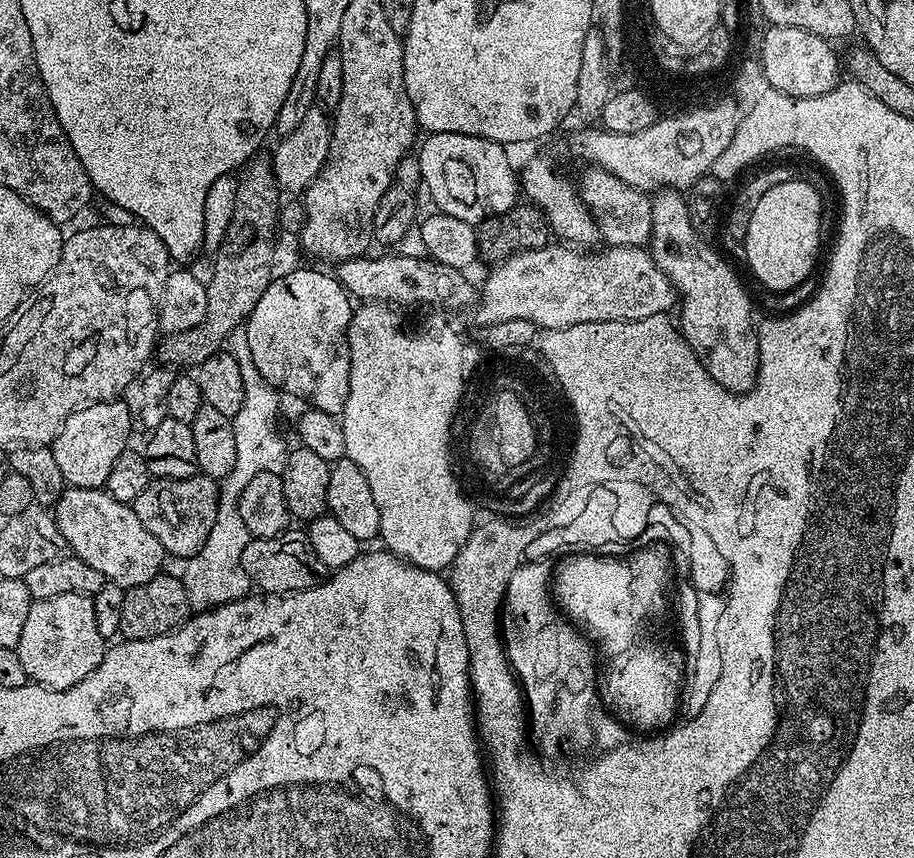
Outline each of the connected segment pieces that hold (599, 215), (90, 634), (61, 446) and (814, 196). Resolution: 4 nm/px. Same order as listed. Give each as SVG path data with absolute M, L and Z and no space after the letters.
M589 167L578 188L580 199L596 221L599 237L609 247L643 247L651 241L653 212L647 193L623 183L604 168Z
M58 594L58 598L33 600L30 615L26 617L26 626L22 629L22 638L16 647L18 658L22 658L22 667L26 669L29 681L41 688L69 688L86 674L90 674L102 662L106 651L106 638L98 634L98 622L94 622L94 602L91 596L82 594Z
M113 398L111 400L97 400L95 404L86 404L83 408L76 409L66 418L66 422L60 428L60 433L54 437L51 442L51 450L54 454L54 462L58 462L58 470L62 470L62 478L64 479L65 485L71 486L73 488L104 488L104 483L106 478L110 478L110 469L114 467L114 462L118 462L118 454L129 451L130 444L128 444L128 439L132 436L132 420L134 424L134 412L127 408L123 404L123 399Z
M795 178L770 186L750 214L750 226L742 241L744 256L752 276L772 292L788 292L796 288L812 272L816 255L822 249L819 240L820 200L822 194L811 179Z

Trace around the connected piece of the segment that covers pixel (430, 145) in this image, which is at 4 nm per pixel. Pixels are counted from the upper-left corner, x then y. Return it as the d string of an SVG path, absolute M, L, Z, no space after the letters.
M434 132L425 135L423 140L419 145L421 148L418 148L422 184L425 189L428 187L439 211L475 226L481 220L502 214L517 204L518 172L508 161L509 149L505 145L457 132Z

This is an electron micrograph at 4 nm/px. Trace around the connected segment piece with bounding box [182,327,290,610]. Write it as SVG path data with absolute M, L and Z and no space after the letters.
M247 327L235 328L228 335L226 348L238 362L238 370L242 370L246 398L242 398L242 410L238 410L238 414L232 417L238 458L234 461L234 470L230 470L228 477L220 484L218 518L214 518L214 527L210 529L210 534L206 534L206 542L183 561L182 579L188 607L192 610L217 608L240 600L253 591L252 579L246 574L246 566L242 566L242 550L246 550L250 537L246 522L242 522L242 513L238 511L238 502L242 498L242 490L246 490L246 482L251 482L258 474L283 474L290 451L290 444L276 433L272 422L280 408L281 393L270 382L266 382L262 374L258 374L258 366L254 366L254 358L250 354Z

